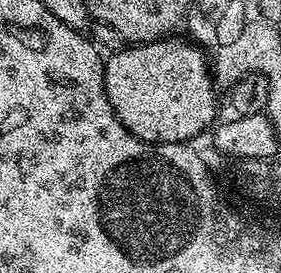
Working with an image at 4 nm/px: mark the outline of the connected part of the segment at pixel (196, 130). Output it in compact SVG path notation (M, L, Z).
M166 36L155 42L129 44L104 59L107 100L117 119L144 142L188 143L193 140L189 138L203 133L205 129L208 131L218 117L217 90L213 87L215 78L205 51L194 41L177 37Z

